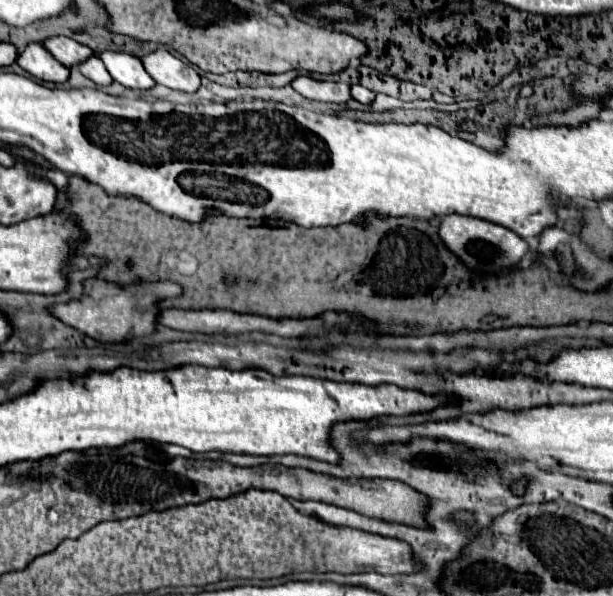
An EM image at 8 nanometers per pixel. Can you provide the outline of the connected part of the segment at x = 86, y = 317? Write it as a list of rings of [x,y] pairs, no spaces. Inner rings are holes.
[[[86,279],[84,283],[84,297],[72,299],[68,303],[50,305],[50,313],[66,323],[68,327],[78,329],[80,333],[106,343],[106,341],[122,341],[124,337],[144,337],[150,335],[156,327],[156,301],[166,297],[178,297],[182,293],[182,287],[172,281],[160,281],[160,283],[140,283],[140,285],[116,285],[100,279]]]

